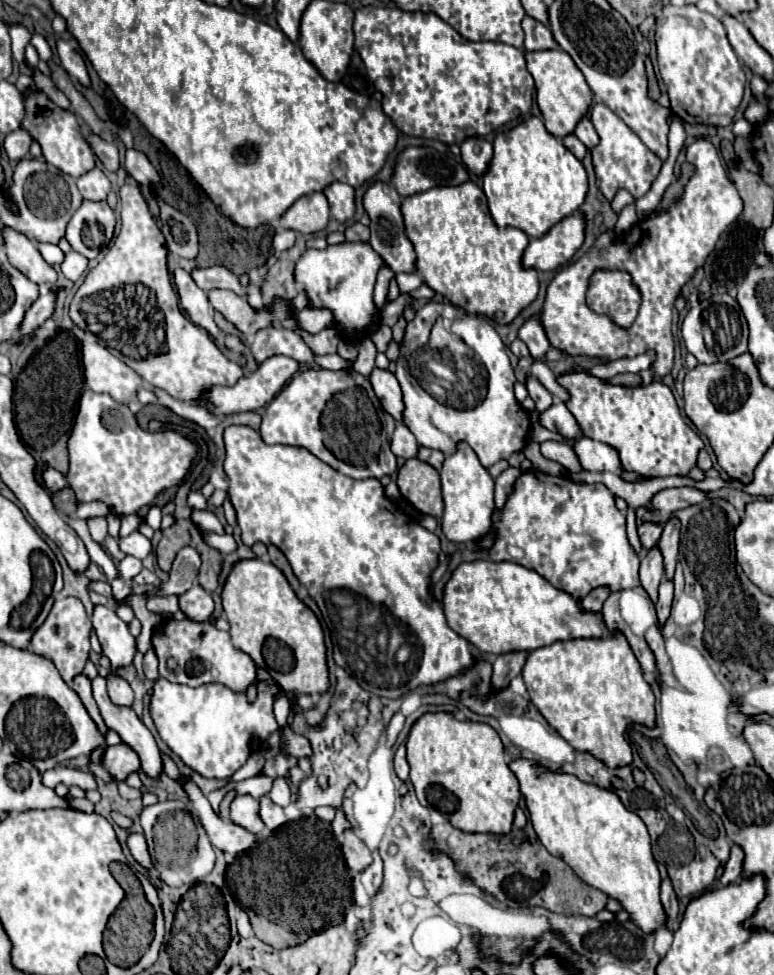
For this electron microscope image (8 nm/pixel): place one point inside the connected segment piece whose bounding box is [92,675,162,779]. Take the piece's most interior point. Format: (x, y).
(122, 719)

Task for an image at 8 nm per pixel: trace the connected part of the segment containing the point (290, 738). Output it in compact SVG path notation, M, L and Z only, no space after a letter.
M288 725L284 727L284 731L282 731L282 735L280 735L280 745L282 745L282 751L284 751L284 753L288 753L290 757L296 757L296 759L308 757L308 755L312 753L308 739L296 735Z

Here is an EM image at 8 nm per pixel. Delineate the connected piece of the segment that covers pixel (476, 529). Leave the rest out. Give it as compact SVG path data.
M464 443L458 445L458 451L446 457L440 471L442 477L442 495L444 495L444 515L442 515L442 533L454 543L470 543L482 539L492 527L494 513L494 479L480 465L476 453Z

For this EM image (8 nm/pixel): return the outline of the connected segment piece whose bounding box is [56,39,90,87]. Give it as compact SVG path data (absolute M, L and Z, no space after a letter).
M58 39L56 41L56 49L58 49L58 57L60 57L62 67L74 79L78 79L82 85L90 87L90 79L88 79L88 71L86 71L86 65L84 65L82 55L76 49L72 49L72 45L68 41L64 41L64 39Z

